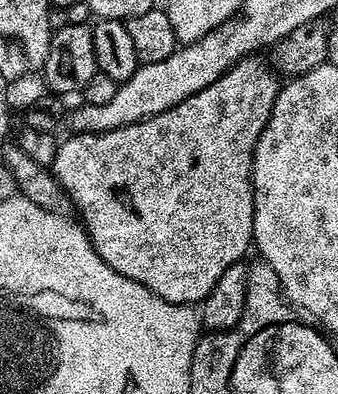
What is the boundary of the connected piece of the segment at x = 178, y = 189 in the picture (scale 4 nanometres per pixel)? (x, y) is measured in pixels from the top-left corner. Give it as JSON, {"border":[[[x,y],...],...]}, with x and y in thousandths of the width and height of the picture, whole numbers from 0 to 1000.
{"border":[[[763,137],[734,140],[728,150],[701,155],[630,216],[595,226],[595,236],[571,236],[547,256],[512,266],[512,277],[488,277],[488,287],[464,287],[464,297],[432,302],[393,317],[370,317],[358,327],[334,327],[311,338],[272,343],[201,340],[201,353],[172,365],[166,404],[148,419],[169,459],[192,480],[210,505],[213,528],[234,536],[231,553],[240,574],[281,624],[281,640],[358,703],[382,703],[417,723],[438,728],[453,746],[503,769],[550,769],[556,774],[598,772],[601,756],[621,744],[630,723],[642,723],[654,693],[678,683],[678,673],[710,665],[722,655],[731,627],[749,617],[749,470],[743,467],[743,431],[749,429],[749,388],[784,317],[796,307],[796,287],[808,287],[814,249],[825,241],[831,218],[817,183],[799,157]]]}

